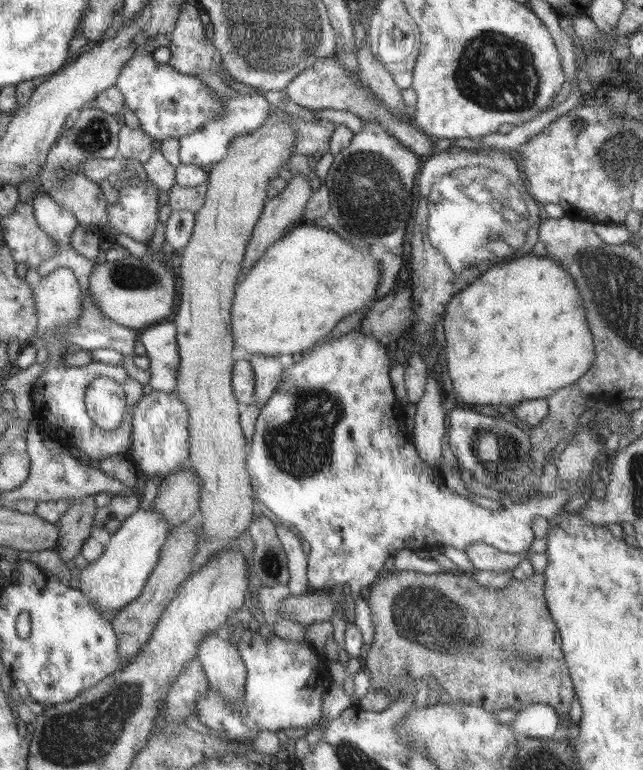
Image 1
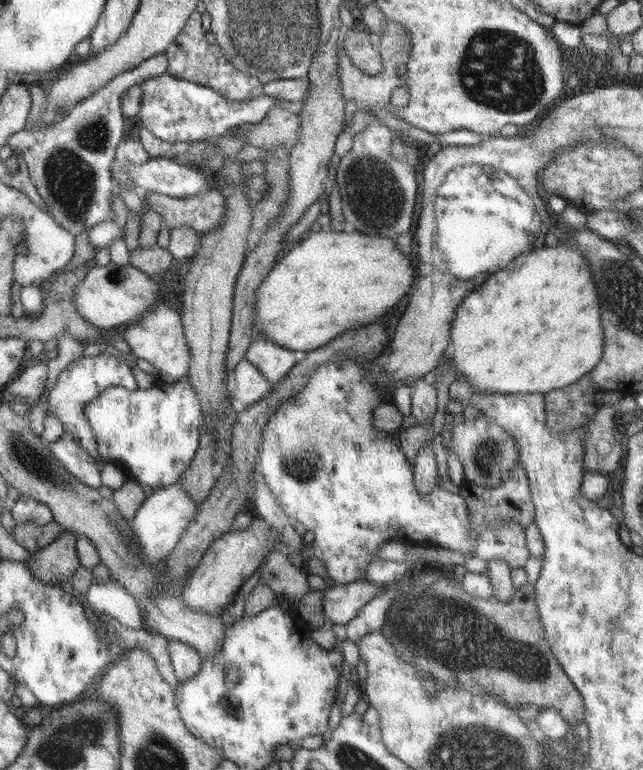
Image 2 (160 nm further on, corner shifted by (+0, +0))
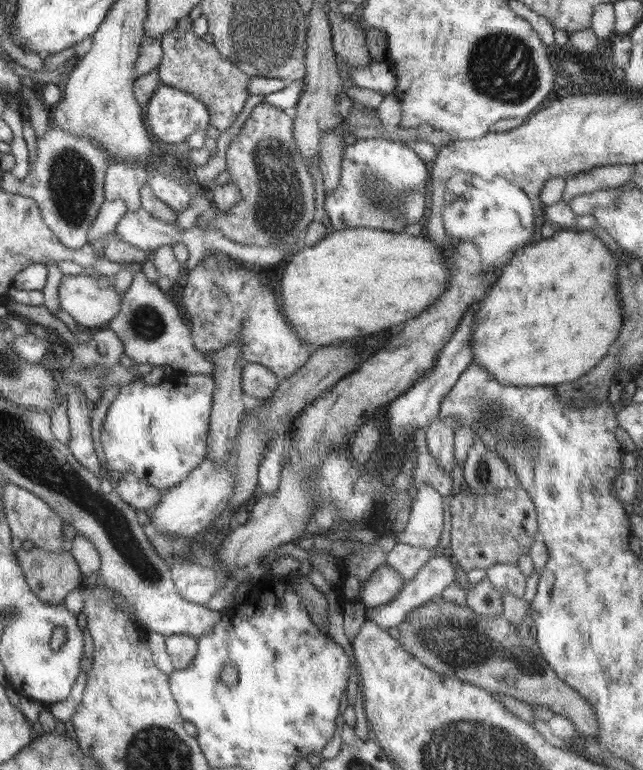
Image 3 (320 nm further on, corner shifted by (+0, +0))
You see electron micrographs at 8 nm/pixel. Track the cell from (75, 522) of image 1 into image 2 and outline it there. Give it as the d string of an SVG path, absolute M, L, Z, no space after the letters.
M66 529L52 544L41 551L32 552L25 562L35 578L54 586L70 580L81 565L76 550L77 537L76 533Z

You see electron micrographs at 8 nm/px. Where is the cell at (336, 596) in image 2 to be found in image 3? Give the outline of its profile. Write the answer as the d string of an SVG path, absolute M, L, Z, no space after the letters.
M380 565L371 577L358 588L353 601L365 604L366 608L390 604L404 586L405 579L390 565Z

